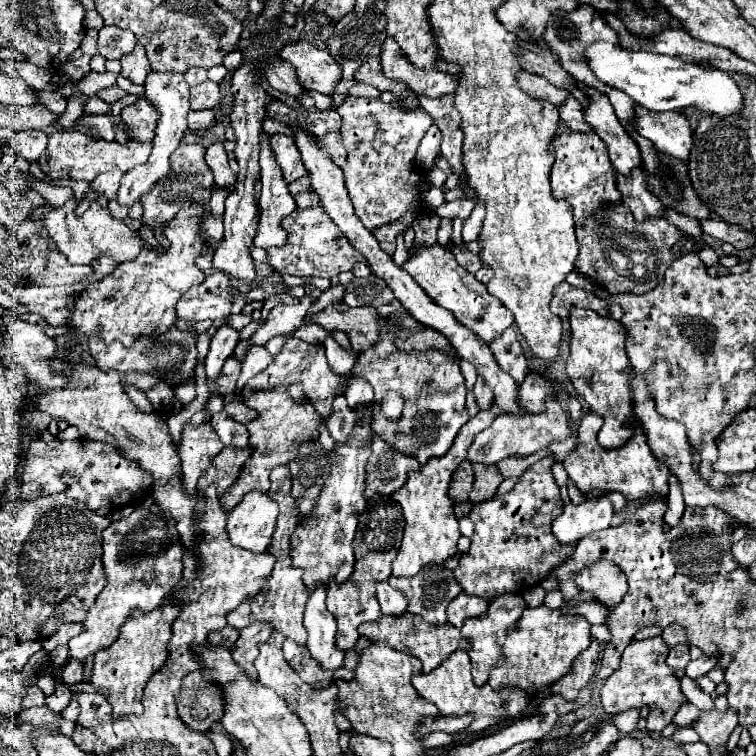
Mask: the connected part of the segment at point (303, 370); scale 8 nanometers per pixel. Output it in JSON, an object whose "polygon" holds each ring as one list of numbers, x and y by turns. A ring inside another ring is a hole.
{"polygon":[[288,339,284,349,280,351,278,357,274,357,274,361,270,363,270,367,262,373,258,373,256,377,252,377,242,395,248,397,260,389,286,389,290,385,302,385,304,387,304,393,306,397,312,401,314,409,322,415,322,417,328,417,332,415,332,401,334,397,338,395,344,395,346,393,346,379,336,375,328,361,326,361,326,355,324,355,324,345,320,343,306,343,306,341,300,341,300,339]]}

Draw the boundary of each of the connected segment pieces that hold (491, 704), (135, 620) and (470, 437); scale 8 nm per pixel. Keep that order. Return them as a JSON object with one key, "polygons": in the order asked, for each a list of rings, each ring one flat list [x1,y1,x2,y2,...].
{"polygons":[[[464,651,452,653,452,657,448,657,448,661,444,661,444,665,440,665,440,669,434,669,432,673,414,675,412,685,420,693,420,697,426,701,432,701,440,709,442,715,459,717,472,715,474,720,488,714,520,715,528,708,531,701,524,689,522,691,520,689,496,691,488,683,484,683,482,687,476,687,472,683,472,675,470,675,470,659,468,659,468,653,464,653]],[[162,605,148,613,136,609,128,621,120,627,120,637,110,647,98,651,94,655,94,667,92,667,92,679,90,683,104,689,108,703,114,709,114,717,120,715,140,715,142,709,142,693,146,687,146,681,152,677,154,671,158,671,166,657,168,657,168,641,172,637,172,621,178,615,180,605]],[[492,409,480,411,476,417,472,417,456,435,450,451,442,457,432,457,428,459,428,463,424,467,420,467,418,471,408,473,408,481,404,483,404,487,396,493,392,493,394,501,400,503,404,519,406,519,406,529,404,529,404,539,402,539,402,547,392,563,392,575,396,577,414,577,422,565,434,561,438,565,446,563,450,557,454,557,458,553,456,549,456,541,460,539,460,529,458,529,458,519,454,515,454,505,448,497,448,485,452,479,452,473,456,471,456,467,466,459,468,447,472,445,476,433,480,433,482,429,486,429,488,425,492,425,496,413]]]}

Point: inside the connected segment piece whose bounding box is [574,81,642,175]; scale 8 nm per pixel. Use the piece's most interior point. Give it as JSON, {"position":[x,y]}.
{"position":[623,151]}

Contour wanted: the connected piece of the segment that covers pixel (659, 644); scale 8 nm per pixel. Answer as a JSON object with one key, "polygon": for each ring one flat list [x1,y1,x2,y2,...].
{"polygon":[[662,637,632,641,622,653,620,667,606,679,602,687,602,705,606,713,616,715,628,709,642,709,646,705,650,707,650,721,646,725,646,733,660,733,666,725,670,725,680,705,686,703,686,697,680,689,680,679,666,663,666,655,668,647]]}

